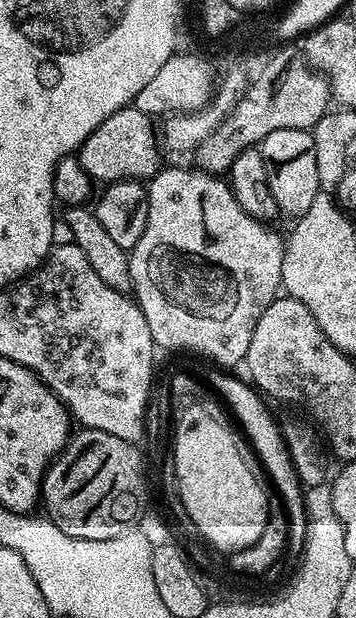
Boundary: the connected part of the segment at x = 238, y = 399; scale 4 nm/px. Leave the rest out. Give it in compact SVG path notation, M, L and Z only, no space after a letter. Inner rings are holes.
M214 370L210 376L210 384L222 395L222 400L234 411L236 419L242 423L242 428L246 431L246 436L250 439L249 447L262 460L262 464L268 470L268 474L274 479L275 489L282 496L282 501L286 504L286 514L291 525L298 526L306 523L306 502L304 499L304 487L298 480L298 475L294 470L294 464L290 460L289 450L283 440L283 429L280 424L274 421L272 413L266 409L267 401L263 399L253 383L241 380L238 376L233 376L230 370Z

